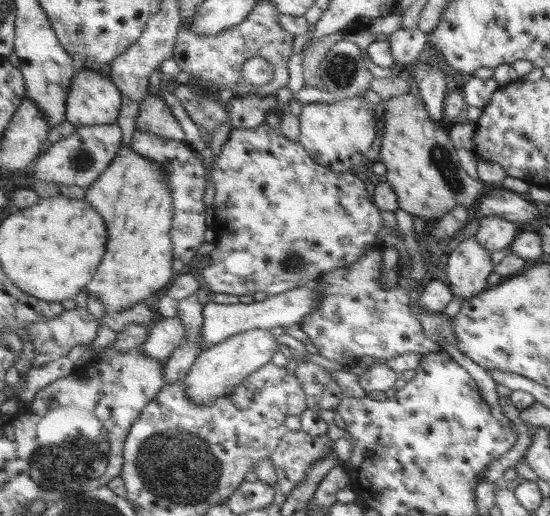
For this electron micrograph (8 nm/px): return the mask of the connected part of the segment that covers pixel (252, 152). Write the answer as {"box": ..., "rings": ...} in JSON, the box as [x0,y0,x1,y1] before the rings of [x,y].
{"box":[202,122,383,296],"rings":[[[265,122],[263,125],[251,129],[232,128],[229,132],[228,140],[221,146],[219,155],[214,156],[211,174],[216,192],[213,202],[215,209],[212,227],[216,231],[217,239],[215,249],[209,253],[210,258],[207,266],[202,269],[202,277],[208,284],[208,289],[214,293],[252,296],[253,293],[261,291],[261,293],[266,293],[267,296],[279,295],[316,281],[323,273],[329,273],[329,271],[335,271],[335,269],[351,265],[351,263],[359,261],[367,253],[367,249],[377,246],[377,233],[379,233],[383,221],[383,217],[381,217],[382,209],[377,207],[375,201],[369,199],[369,191],[365,187],[366,180],[364,177],[355,171],[337,173],[317,163],[308,154],[307,149],[305,149],[300,140],[287,138],[287,135],[281,131],[281,127],[273,128]]]}

